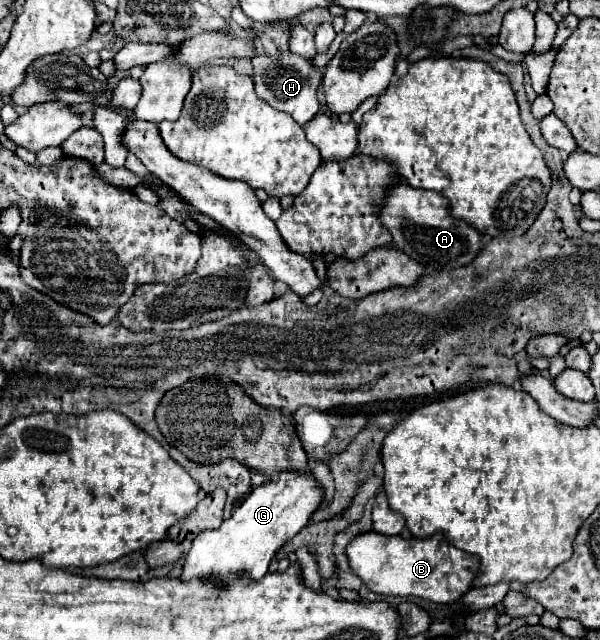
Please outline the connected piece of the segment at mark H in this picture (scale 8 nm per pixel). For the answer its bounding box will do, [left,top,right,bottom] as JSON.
[252,51,322,125]

